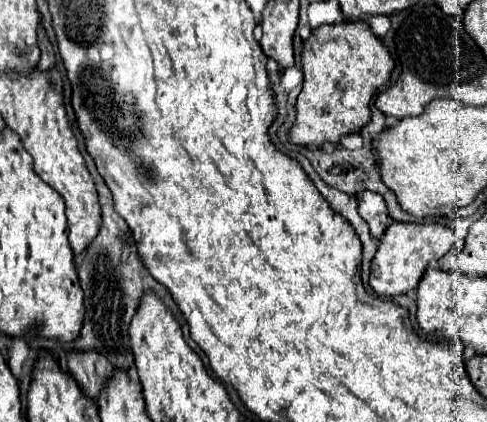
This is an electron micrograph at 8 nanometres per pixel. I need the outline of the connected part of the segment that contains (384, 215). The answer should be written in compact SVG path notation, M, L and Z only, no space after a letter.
M364 191L364 197L358 205L358 211L360 211L362 219L370 225L370 235L374 239L380 239L388 227L388 221L390 221L384 199L378 193Z

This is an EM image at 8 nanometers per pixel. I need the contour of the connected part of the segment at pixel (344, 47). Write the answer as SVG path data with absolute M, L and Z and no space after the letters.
M344 21L336 27L318 27L312 31L310 39L304 41L302 71L304 85L296 101L298 117L294 127L290 129L290 141L296 145L322 147L324 143L332 143L338 147L342 137L358 133L364 125L370 123L370 99L390 79L394 71L394 59L386 45L372 33L366 21Z

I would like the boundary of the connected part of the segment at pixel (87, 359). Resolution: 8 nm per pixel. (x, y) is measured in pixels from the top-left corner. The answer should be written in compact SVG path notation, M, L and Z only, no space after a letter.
M76 349L68 351L66 359L72 377L80 383L84 393L88 393L88 397L96 401L104 387L106 373L112 371L110 361L98 351L90 351L88 355L88 351L76 351Z

